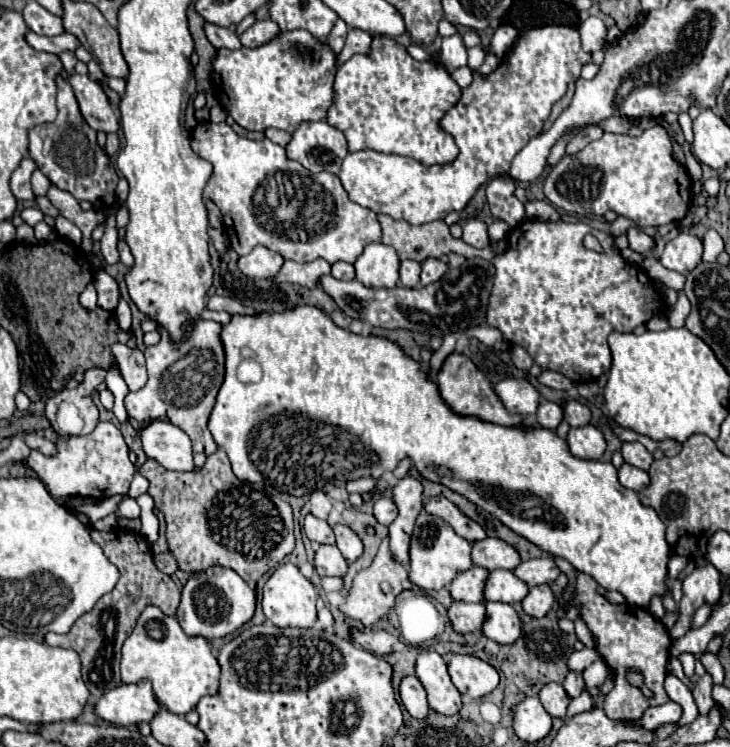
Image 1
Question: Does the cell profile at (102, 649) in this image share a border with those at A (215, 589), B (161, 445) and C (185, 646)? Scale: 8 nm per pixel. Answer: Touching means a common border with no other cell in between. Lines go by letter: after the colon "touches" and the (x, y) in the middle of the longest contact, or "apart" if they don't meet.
A: touches (179, 602)
B: apart
C: touches (133, 629)

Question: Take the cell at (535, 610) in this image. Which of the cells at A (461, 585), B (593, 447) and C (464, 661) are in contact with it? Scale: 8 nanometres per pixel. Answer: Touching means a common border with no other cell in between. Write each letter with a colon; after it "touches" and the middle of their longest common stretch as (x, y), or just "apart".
A: apart
B: apart
C: apart

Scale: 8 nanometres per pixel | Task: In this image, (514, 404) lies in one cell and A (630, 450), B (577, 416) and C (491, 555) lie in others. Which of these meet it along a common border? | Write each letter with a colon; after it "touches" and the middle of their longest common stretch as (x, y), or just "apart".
A: apart
B: apart
C: apart

